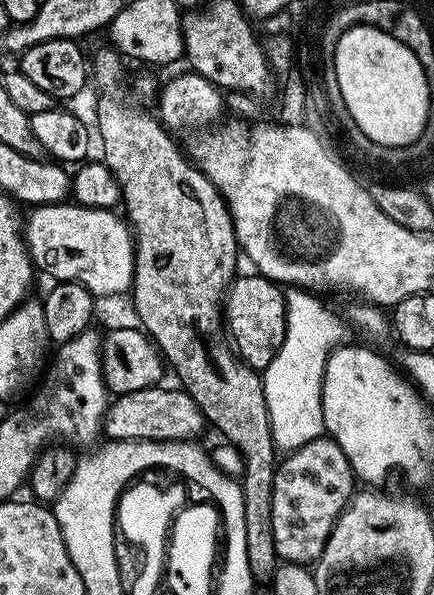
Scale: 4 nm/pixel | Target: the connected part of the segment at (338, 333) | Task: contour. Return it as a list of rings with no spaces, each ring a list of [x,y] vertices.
[[[299,287],[284,289],[286,303],[286,335],[278,355],[264,370],[262,380],[266,407],[270,415],[272,441],[277,450],[291,451],[325,436],[322,411],[322,383],[326,363],[334,350],[345,344],[346,321],[338,312],[327,309],[315,292]]]

